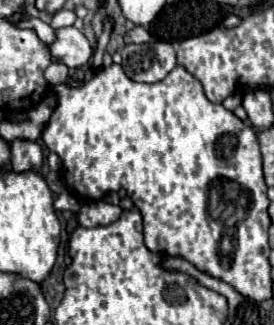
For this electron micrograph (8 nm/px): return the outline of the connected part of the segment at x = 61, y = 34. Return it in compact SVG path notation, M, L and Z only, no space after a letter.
M74 26L56 30L56 42L50 46L52 60L62 60L68 68L82 68L92 58L88 38Z

